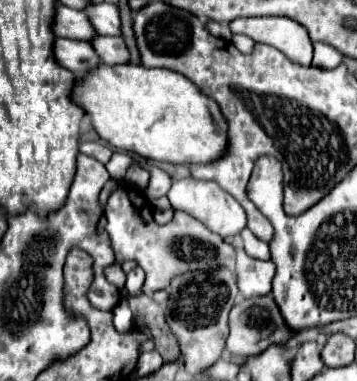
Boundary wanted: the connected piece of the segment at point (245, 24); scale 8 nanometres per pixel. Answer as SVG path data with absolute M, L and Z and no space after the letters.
M248 17L230 23L232 33L244 33L258 43L268 43L288 55L294 63L310 65L312 45L308 31L294 19L286 17Z

